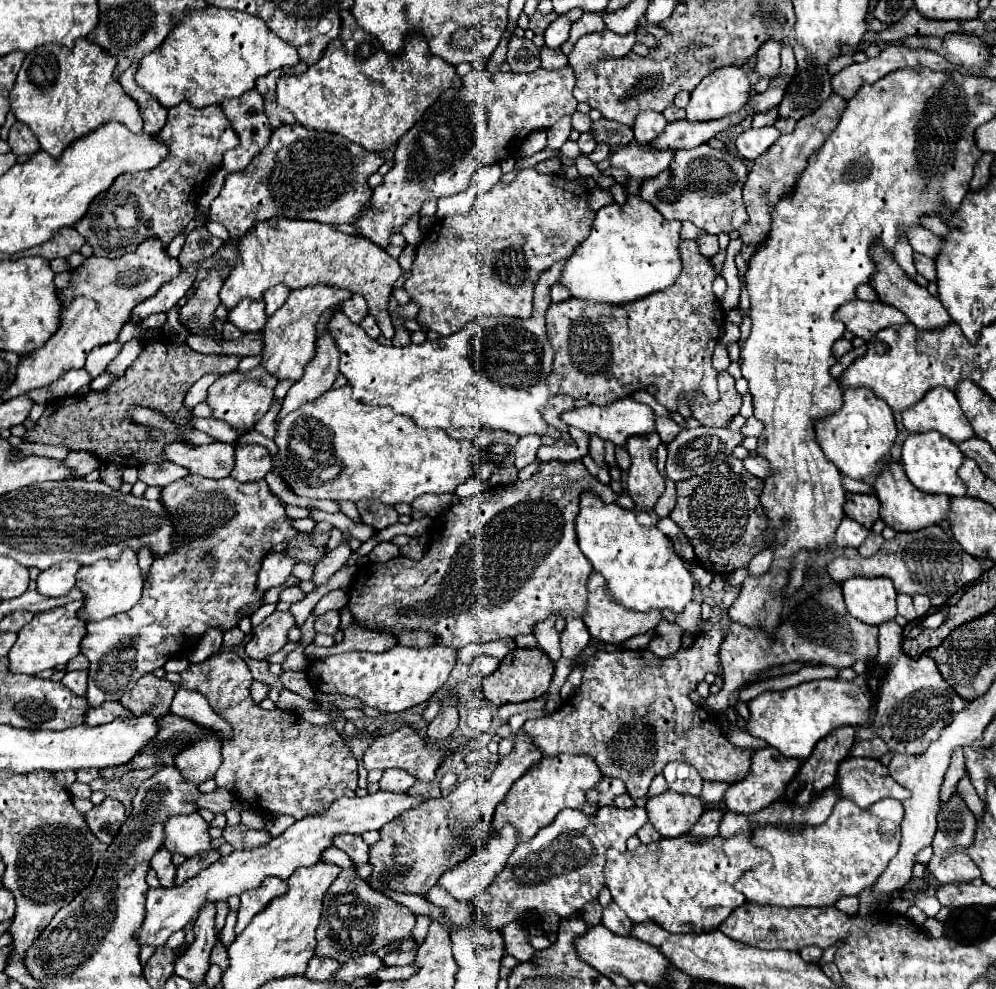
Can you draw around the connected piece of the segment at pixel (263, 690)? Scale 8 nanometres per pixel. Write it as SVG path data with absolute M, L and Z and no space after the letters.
M254 681L254 683L252 683L252 687L250 687L252 699L254 699L256 703L260 703L260 701L268 695L268 691L270 691L270 687L268 687L266 683L262 683L262 681Z

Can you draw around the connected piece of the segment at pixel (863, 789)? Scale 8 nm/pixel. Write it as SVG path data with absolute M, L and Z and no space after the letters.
M846 757L838 767L838 785L840 795L862 809L868 809L872 803L886 797L898 801L910 797L910 791L898 785L890 777L888 767L876 759Z

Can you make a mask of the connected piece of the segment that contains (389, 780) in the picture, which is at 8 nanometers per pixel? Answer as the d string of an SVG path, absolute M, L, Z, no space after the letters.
M386 769L382 779L380 779L380 789L384 791L396 791L396 793L406 793L414 785L414 777L410 773L404 773L404 769Z

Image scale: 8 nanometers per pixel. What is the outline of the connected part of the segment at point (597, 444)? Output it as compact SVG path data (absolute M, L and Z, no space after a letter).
M590 437L590 457L596 461L596 465L606 465L604 441L600 441L600 437Z

